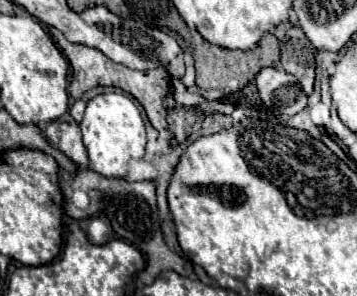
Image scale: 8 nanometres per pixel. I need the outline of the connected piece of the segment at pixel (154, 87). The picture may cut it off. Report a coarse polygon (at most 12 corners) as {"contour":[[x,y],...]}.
{"contour":[[55,27],[55,43],[71,63],[69,95],[97,85],[119,87],[165,131],[165,71],[131,71],[97,49],[77,47]]}

